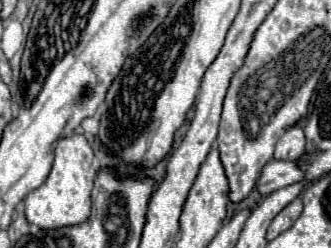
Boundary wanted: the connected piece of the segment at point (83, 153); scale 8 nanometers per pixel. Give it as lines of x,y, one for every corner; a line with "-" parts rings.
73,133
63,137
55,147
55,161
49,177
41,187
23,199
27,221
39,229
59,229
85,223
91,211
91,189
97,177
97,171
93,169
93,157
93,149
83,135

